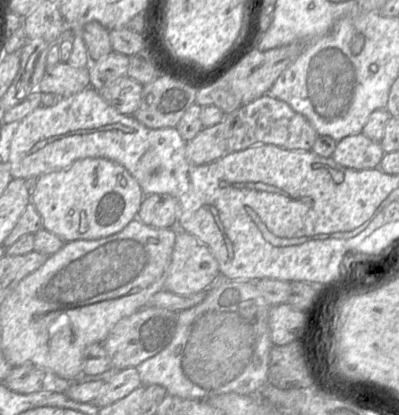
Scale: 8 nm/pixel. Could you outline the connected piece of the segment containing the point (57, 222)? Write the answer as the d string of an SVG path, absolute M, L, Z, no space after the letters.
M106 158L79 159L64 170L43 174L31 193L43 228L64 242L95 240L120 232L137 218L143 198L144 193L130 172Z

